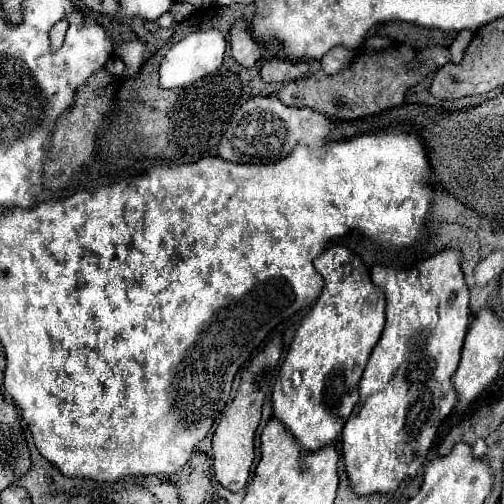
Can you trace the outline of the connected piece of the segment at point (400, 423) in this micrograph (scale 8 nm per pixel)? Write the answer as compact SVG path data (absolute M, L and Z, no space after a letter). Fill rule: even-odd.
M447 246L411 270L389 268L383 264L373 264L371 268L371 280L383 288L387 298L387 322L363 372L359 402L341 434L345 468L353 492L359 496L391 494L399 488L403 478L415 476L427 458L439 424L457 402L451 376L459 366L463 340L471 318L469 288L461 272L461 256L459 246Z

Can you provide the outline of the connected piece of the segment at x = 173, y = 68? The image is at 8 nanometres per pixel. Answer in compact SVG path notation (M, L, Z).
M199 30L199 32L187 34L181 42L171 46L171 50L165 54L159 70L161 86L163 88L189 86L199 78L213 74L223 62L223 52L225 52L225 38L219 30Z

